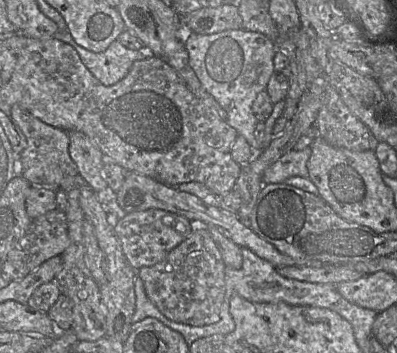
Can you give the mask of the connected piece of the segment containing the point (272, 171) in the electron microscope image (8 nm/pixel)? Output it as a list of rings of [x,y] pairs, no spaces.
[[[310,147],[303,150],[293,149],[284,154],[264,171],[262,176],[263,184],[283,183],[292,176],[309,178],[307,163],[310,155]]]

